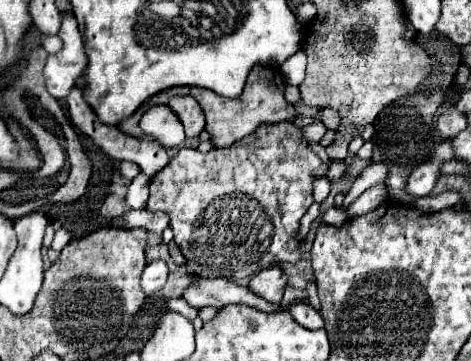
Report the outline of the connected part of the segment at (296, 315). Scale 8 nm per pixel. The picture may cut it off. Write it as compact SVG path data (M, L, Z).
M297 302L297 304L291 304L289 306L289 314L291 314L291 318L297 322L297 324L301 324L303 328L307 328L307 330L319 330L319 328L323 328L323 318L321 318L321 314L311 306L311 304L305 304L305 302Z

